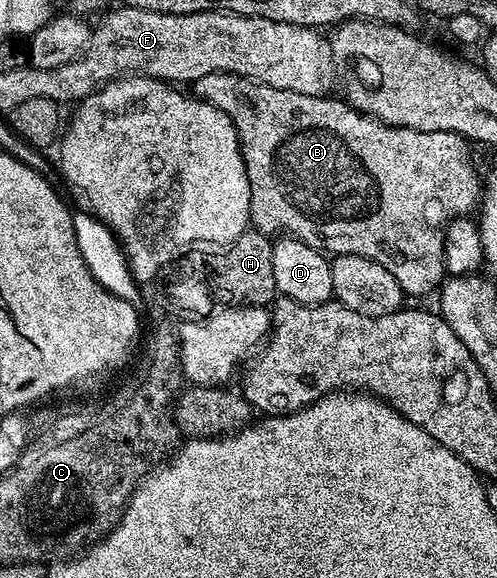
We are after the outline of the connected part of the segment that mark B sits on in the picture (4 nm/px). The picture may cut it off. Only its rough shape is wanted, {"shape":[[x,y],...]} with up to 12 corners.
{"shape":[[209,72],[251,220],[444,281],[468,139]]}

